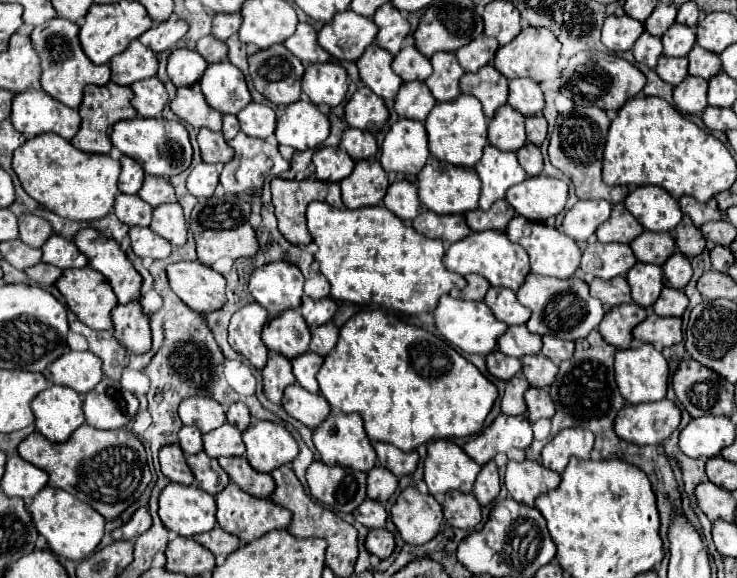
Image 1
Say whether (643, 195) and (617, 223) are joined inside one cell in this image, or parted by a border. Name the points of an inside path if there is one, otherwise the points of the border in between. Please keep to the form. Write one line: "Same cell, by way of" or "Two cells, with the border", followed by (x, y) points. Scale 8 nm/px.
Two cells, with the border (623, 203), (630, 211), (630, 214), (642, 224), (645, 230)

